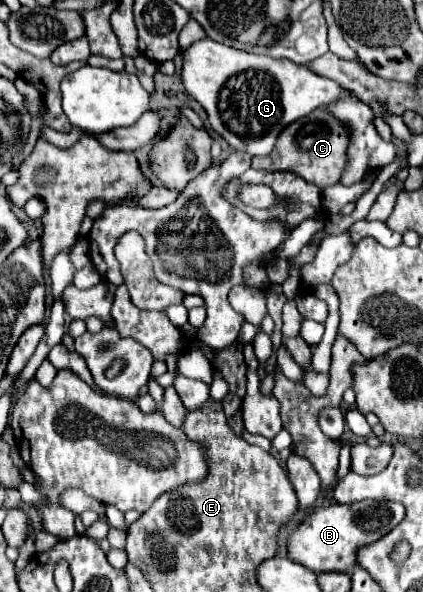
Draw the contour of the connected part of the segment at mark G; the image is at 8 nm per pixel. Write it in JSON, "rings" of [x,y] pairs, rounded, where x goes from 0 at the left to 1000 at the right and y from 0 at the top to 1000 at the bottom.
{"rings":[[[482,64],[459,71],[454,81],[435,88],[435,115],[430,139],[440,155],[487,186],[496,213],[553,250],[596,264],[634,264],[648,250],[657,226],[704,199],[728,196],[738,186],[761,182],[766,176],[794,169],[813,149],[780,132],[742,125],[728,111],[695,108],[686,101],[652,101],[624,91],[596,91],[577,84],[544,81],[501,64]]]}

